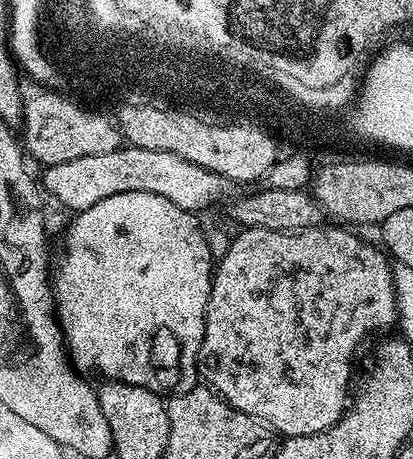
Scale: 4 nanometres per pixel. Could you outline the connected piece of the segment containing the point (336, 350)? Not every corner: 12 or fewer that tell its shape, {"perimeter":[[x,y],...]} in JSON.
{"perimeter":[[242,228],[213,271],[200,380],[282,438],[349,407],[397,324],[348,228]]}

